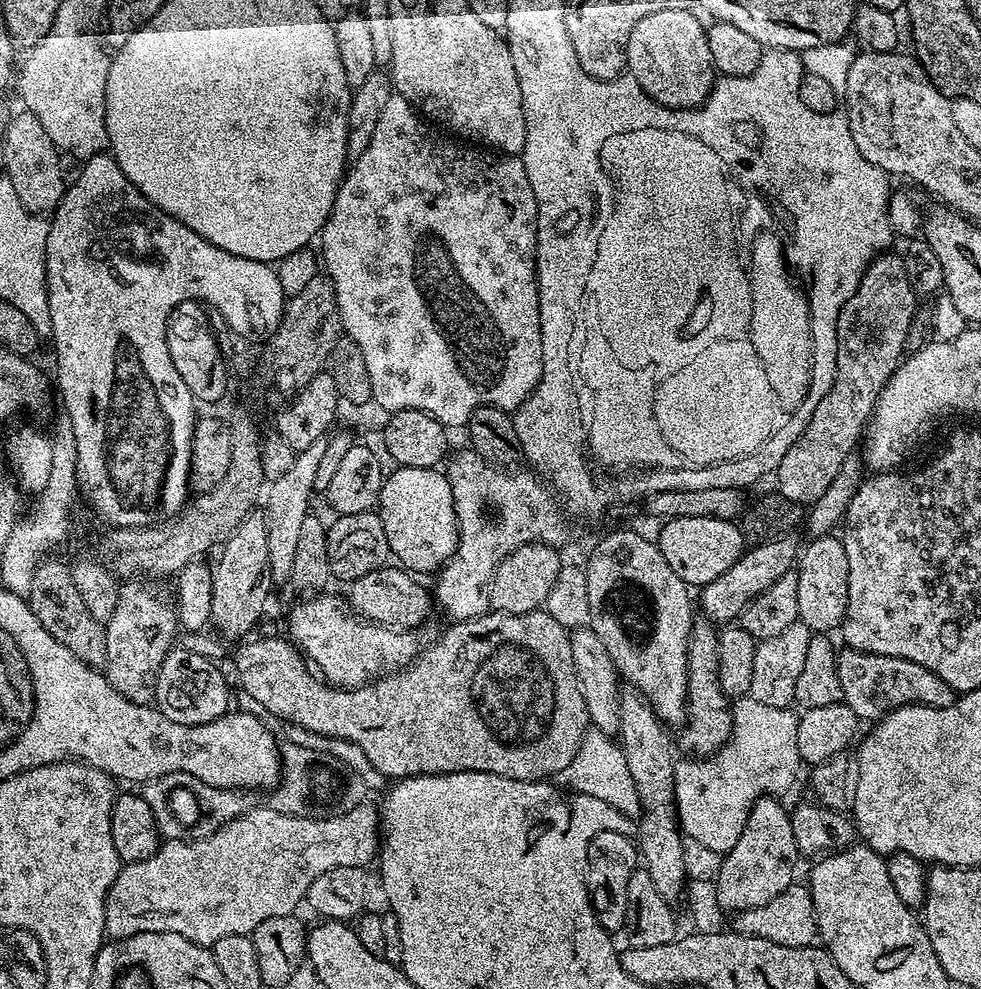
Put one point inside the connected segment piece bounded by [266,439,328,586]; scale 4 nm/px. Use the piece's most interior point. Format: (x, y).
(288, 497)

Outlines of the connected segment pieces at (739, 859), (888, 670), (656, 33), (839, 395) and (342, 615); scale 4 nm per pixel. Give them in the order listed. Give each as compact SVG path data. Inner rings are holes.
M763 796L753 804L753 808L746 818L745 829L731 850L721 859L720 872L717 874L715 883L717 886L718 902L723 911L728 914L754 910L754 906L766 906L786 890L794 882L792 876L796 872L796 860L798 853L794 842L794 830L792 829L792 818L789 809L779 804L779 799Z
M845 647L837 651L838 682L842 682L843 703L854 710L861 722L876 722L880 717L902 706L921 704L931 708L950 706L956 701L957 693L934 670L926 670L926 666L918 666L918 662L910 662L906 658L894 658L882 654L859 652Z
M683 8L682 10L658 10L646 14L634 30L630 30L628 43L627 71L642 86L642 90L654 102L667 108L698 108L706 102L716 85L718 73L710 58L710 42L705 25L695 16L695 11Z
M885 250L876 255L868 263L868 268L862 274L862 282L858 282L858 290L842 306L842 314L838 314L838 362L834 374L834 386L826 390L826 396L818 406L814 406L814 414L802 430L798 442L786 450L782 462L774 473L776 480L775 491L785 496L790 502L801 506L811 506L815 500L822 498L842 470L842 462L846 462L848 456L853 455L856 450L856 442L861 441L865 433L866 425L872 418L872 411L876 405L876 399L886 386L888 377L893 376L905 359L904 346L910 342L912 325L917 319L916 303L918 297L916 291L910 286L910 278L906 278L906 266L903 255Z
M316 594L294 605L288 616L287 635L332 687L350 689L371 684L373 680L407 665L417 655L418 647L411 631L365 622L352 611L345 597L343 600L340 596L328 595Z

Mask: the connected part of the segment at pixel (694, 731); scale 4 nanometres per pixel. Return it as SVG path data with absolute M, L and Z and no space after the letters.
M696 622L688 635L688 710L679 729L680 744L685 753L696 758L708 757L728 740L732 732L732 713L729 697L725 696L718 682L718 654L716 653L717 629L708 622Z

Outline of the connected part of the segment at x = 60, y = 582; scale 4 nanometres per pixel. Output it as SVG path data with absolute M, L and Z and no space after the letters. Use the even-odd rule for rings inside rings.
M42 559L34 574L34 586L30 586L26 599L38 622L42 622L42 626L46 626L46 630L50 630L53 638L70 650L74 658L81 660L88 668L103 669L106 662L104 624L92 617L90 610L86 610L67 563L64 565L60 560Z

